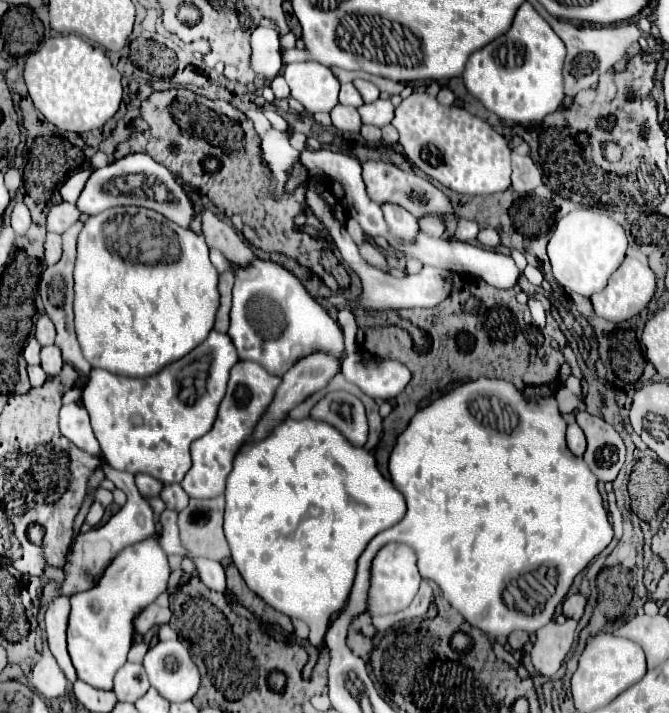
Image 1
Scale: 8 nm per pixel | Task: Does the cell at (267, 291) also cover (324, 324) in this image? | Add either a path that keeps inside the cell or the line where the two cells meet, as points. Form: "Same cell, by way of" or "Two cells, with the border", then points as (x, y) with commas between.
Same cell, by way of (294, 316)

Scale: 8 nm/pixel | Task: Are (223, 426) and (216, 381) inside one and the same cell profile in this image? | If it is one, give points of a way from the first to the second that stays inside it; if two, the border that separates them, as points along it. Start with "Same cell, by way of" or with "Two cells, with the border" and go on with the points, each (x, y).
Two cells, with the border (183, 483), (188, 469), (192, 466), (190, 445), (200, 437), (205, 436), (212, 429), (219, 406), (226, 394), (230, 371), (239, 361)

